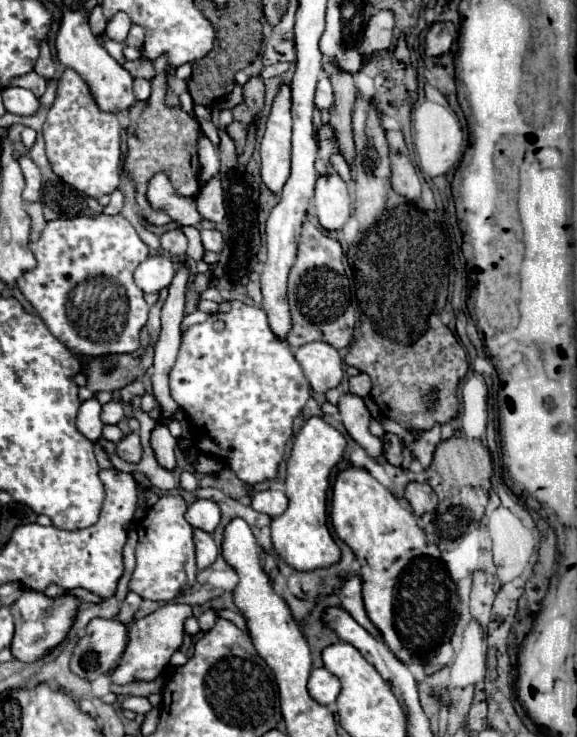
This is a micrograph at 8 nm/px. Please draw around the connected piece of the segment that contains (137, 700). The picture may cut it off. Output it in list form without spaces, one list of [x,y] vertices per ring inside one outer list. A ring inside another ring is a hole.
[[[126,696],[124,702],[122,702],[122,708],[132,710],[132,712],[138,712],[138,714],[146,714],[152,706],[150,706],[148,698],[142,698],[142,696]]]

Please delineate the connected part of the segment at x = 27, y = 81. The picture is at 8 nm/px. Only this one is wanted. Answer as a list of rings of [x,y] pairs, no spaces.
[[[28,72],[28,74],[24,74],[24,76],[18,76],[18,78],[12,80],[12,84],[32,90],[36,98],[40,98],[40,96],[44,94],[44,90],[46,90],[46,78],[38,76],[36,72]]]

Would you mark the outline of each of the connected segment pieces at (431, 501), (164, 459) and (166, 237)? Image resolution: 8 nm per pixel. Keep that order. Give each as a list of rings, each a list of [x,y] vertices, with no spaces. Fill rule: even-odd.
[[[416,482],[408,484],[404,498],[412,506],[412,512],[416,516],[422,516],[424,512],[436,510],[436,504],[438,504],[436,492],[428,484],[416,484]]]
[[[158,426],[152,432],[152,448],[154,454],[158,458],[158,462],[166,468],[166,470],[174,470],[176,460],[174,460],[174,448],[176,448],[176,440],[170,436],[166,426]]]
[[[176,226],[174,230],[164,232],[164,234],[160,236],[160,244],[162,244],[162,248],[164,248],[166,252],[170,252],[170,254],[184,254],[188,240],[186,240],[182,228]]]

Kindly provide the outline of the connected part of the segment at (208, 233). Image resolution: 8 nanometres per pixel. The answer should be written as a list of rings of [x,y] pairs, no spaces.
[[[212,228],[212,230],[200,230],[202,234],[202,244],[204,244],[204,250],[212,250],[212,252],[220,252],[222,246],[224,246],[224,238],[222,238],[222,232],[218,228]]]

